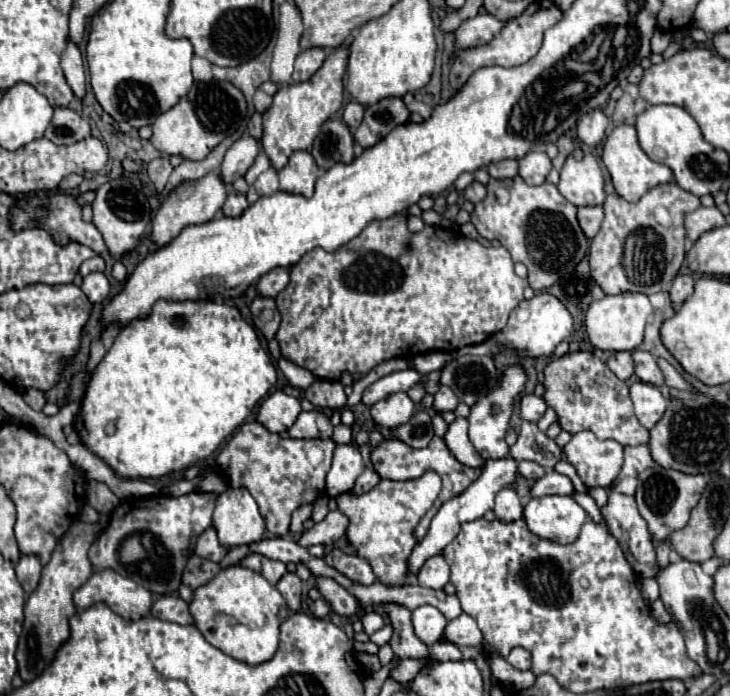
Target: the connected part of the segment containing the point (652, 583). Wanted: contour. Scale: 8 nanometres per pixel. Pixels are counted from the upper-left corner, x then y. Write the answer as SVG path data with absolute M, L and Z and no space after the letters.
M643 579L641 581L641 595L647 603L653 603L659 597L659 585L655 579Z

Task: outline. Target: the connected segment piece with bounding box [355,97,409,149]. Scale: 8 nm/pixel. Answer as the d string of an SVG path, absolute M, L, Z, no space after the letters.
M389 97L375 105L367 105L363 123L355 131L355 141L363 149L373 147L385 135L389 135L397 125L403 125L407 121L409 121L409 109L399 97Z

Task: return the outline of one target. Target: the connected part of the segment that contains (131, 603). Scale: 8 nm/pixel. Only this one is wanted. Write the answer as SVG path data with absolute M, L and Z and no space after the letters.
M107 569L95 571L87 583L73 593L73 601L79 609L87 609L95 603L107 603L117 615L137 621L149 615L153 597L133 579Z

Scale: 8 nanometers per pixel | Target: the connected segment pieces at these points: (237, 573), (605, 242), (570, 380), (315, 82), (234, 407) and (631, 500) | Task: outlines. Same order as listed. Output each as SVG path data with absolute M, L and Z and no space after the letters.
M233 565L229 569L223 569L215 579L211 579L207 585L195 589L195 599L189 605L191 615L195 617L195 627L203 633L203 637L229 657L243 661L247 665L261 665L269 659L273 659L277 647L279 647L279 627L289 617L289 607L281 593L259 573L245 569L241 565Z
M677 183L659 185L647 191L637 203L629 203L617 193L607 195L603 209L605 219L599 233L591 241L589 265L591 277L607 293L639 291L653 295L665 291L685 259L685 227L683 219L699 207L699 197L683 191Z
M575 351L553 359L543 369L543 385L543 401L547 403L547 407L555 409L557 421L563 431L575 435L589 429L601 441L613 439L621 445L641 445L649 441L649 431L633 415L633 403L627 383L615 377L615 373L591 351Z
M341 45L325 59L323 67L309 81L289 83L275 93L271 107L263 113L263 137L261 137L261 145L275 169L281 169L293 151L307 149L313 143L315 135L319 133L321 125L339 111L343 101L341 81L347 69L347 57L349 47Z
M159 299L147 317L133 319L127 327L123 327L123 331L119 331L111 349L105 353L105 357L99 361L99 365L93 369L91 381L85 387L85 397L81 399L77 423L73 423L73 425L75 425L75 431L81 439L81 443L87 445L89 451L93 451L97 457L101 457L119 477L123 477L123 479L157 479L157 477L187 469L189 465L207 459L219 447L219 443L227 435L231 435L251 415L255 403L259 403L269 393L269 389L275 385L275 381L277 381L277 373L273 369L269 355L261 347L255 328L241 317L237 307L231 307L225 303L215 303L211 299L199 299L199 301Z
M609 493L607 507L601 509L607 527L621 527L621 531L627 535L629 551L633 555L633 569L639 577L657 577L661 571L655 557L655 545L651 541L647 521L641 521L639 507L635 503L635 497L623 495L623 493Z

